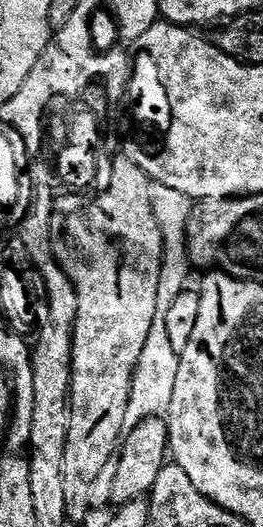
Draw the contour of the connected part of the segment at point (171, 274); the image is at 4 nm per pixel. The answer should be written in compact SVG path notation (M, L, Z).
M154 184L151 191L151 205L155 211L155 219L161 228L165 253L161 260L159 295L157 296L156 319L153 320L152 333L144 344L143 355L133 374L131 395L126 424L136 425L146 419L166 416L171 399L174 398L175 382L178 378L180 354L176 353L168 338L167 318L171 306L184 292L188 284L187 277L193 271L193 265L187 248L187 238L191 233L191 218L194 216L195 202L192 197L183 195L183 191L174 191L172 187Z

